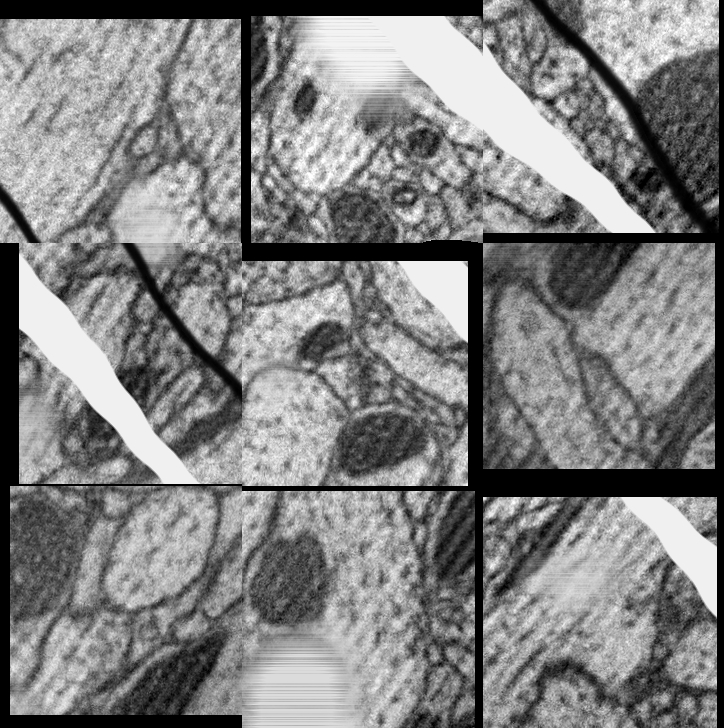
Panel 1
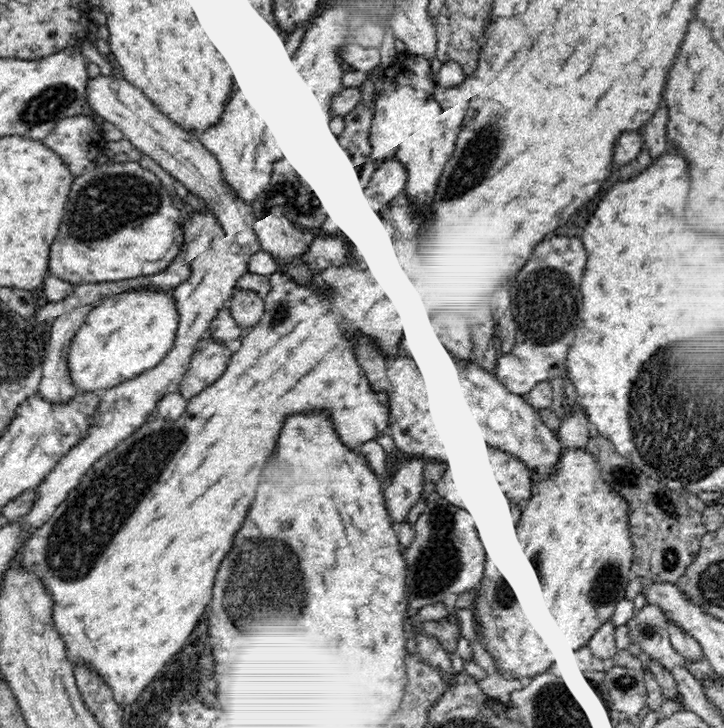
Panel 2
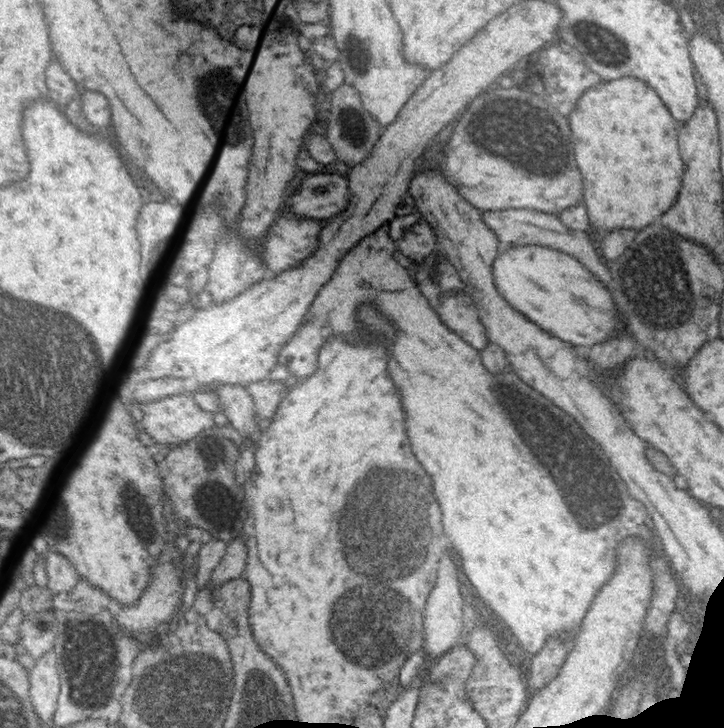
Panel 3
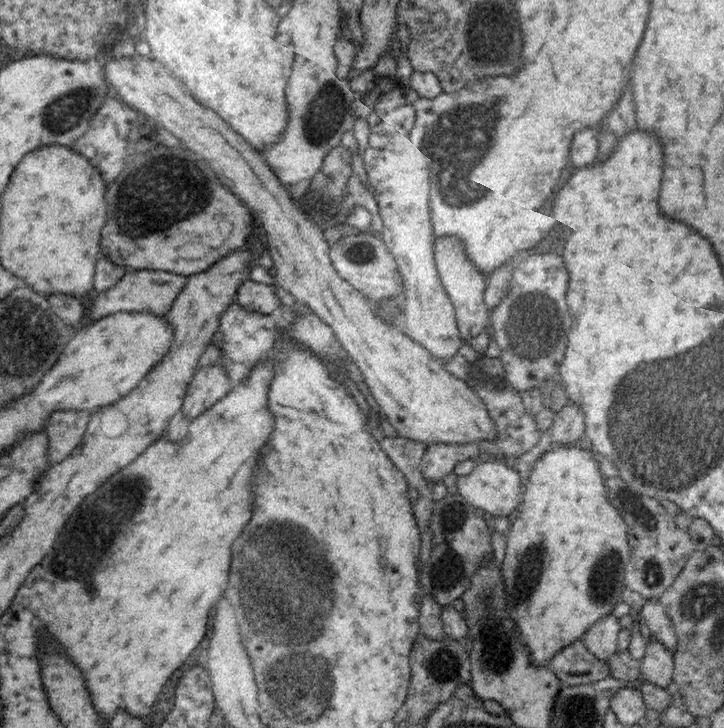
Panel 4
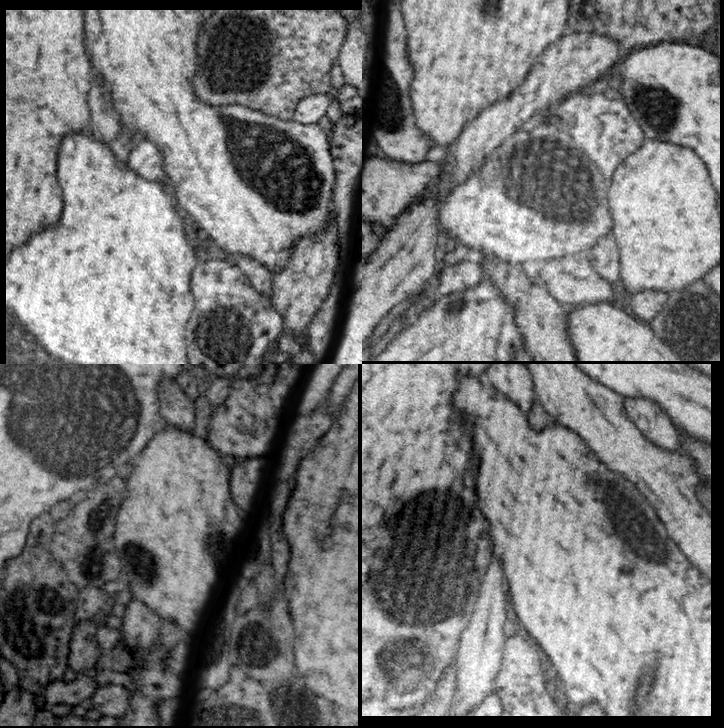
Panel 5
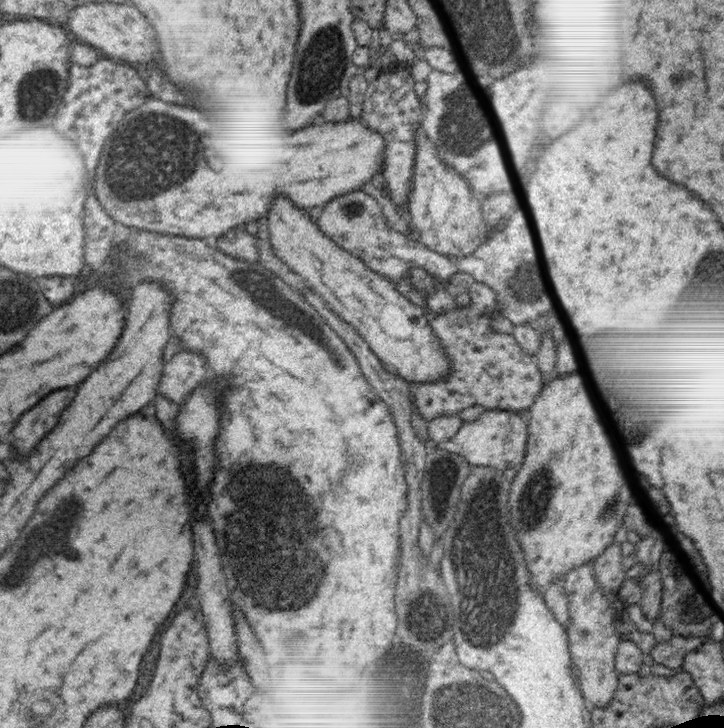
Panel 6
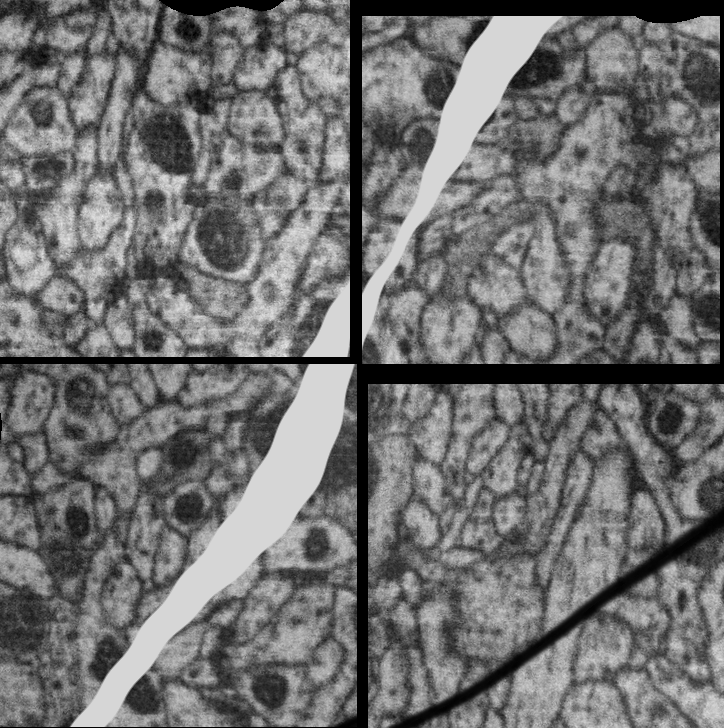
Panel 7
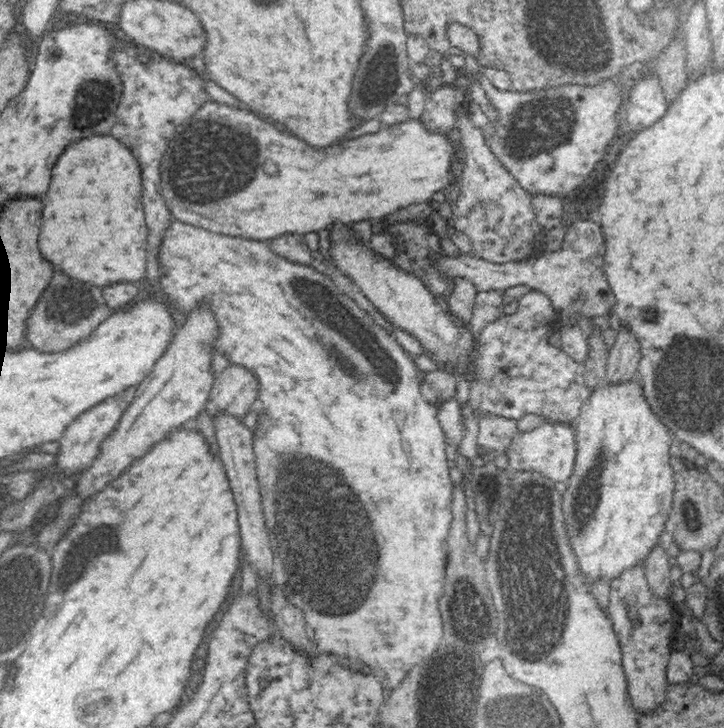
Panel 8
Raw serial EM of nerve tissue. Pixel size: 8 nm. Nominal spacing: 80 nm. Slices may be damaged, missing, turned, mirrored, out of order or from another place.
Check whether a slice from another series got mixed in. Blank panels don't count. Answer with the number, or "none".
7

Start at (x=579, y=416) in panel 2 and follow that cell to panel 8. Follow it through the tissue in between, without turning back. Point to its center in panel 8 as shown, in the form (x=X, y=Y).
(x=623, y=360)

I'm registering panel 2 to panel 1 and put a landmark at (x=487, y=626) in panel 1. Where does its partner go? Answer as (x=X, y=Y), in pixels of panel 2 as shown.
(x=238, y=381)

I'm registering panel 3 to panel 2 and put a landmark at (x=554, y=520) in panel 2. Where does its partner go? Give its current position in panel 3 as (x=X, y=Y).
(x=117, y=465)

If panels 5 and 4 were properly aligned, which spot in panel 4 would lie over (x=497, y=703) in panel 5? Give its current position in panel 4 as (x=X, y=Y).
(x=217, y=724)

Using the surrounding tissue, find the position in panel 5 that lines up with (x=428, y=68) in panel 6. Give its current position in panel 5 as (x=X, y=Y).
(x=322, y=122)

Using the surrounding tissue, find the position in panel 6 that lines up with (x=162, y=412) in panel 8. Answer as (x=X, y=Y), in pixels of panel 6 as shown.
(x=106, y=411)

